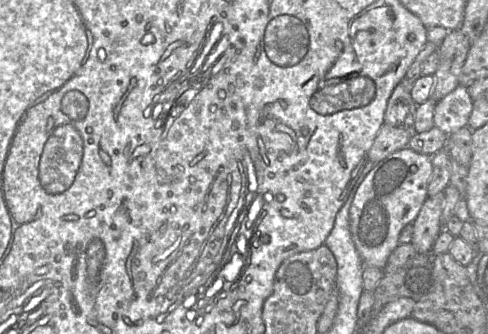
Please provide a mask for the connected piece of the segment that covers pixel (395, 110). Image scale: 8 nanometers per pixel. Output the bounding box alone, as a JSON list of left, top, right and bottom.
[384,81,418,129]

